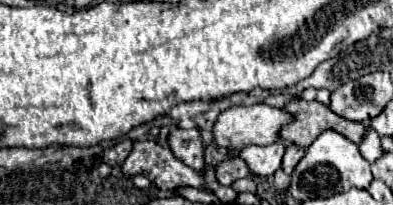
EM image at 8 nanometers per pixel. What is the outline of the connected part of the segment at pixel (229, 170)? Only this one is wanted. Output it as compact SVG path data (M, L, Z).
M239 156L225 160L223 164L217 166L215 172L217 172L217 180L219 180L223 186L231 186L235 180L239 180L239 178L247 178L247 176L251 174L247 162L241 160Z

